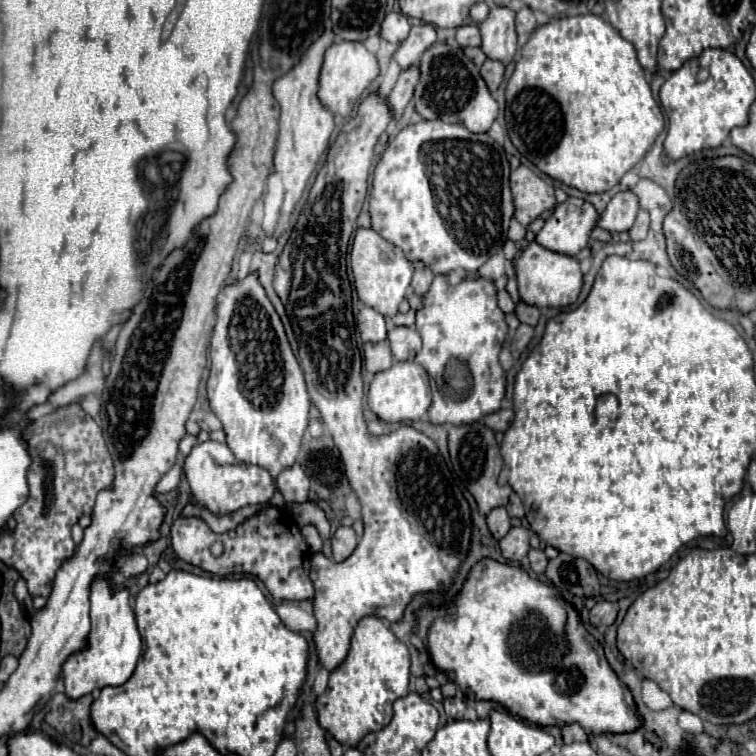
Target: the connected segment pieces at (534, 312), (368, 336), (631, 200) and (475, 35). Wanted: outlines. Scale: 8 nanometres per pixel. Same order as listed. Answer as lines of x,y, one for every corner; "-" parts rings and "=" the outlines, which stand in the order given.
520,302
516,306
514,314
518,316
518,320
522,324
528,324
528,326
536,326
538,324
538,318
540,318
540,310
536,306
530,306
530,304
524,304
524,302
=
364,306
358,312
358,330
362,342
380,342
386,338
386,320
376,310
=
626,190
616,194
606,210
600,214
598,226
608,230
608,232
626,232
632,228
638,212
638,198
=
466,24
456,30
456,42
464,46
480,46
480,30
476,24

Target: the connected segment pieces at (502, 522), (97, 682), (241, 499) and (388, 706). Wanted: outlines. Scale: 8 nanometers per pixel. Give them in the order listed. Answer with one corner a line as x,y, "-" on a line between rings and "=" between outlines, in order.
494,508
486,516
486,522
496,540
504,538
504,534
508,534
508,530
510,530
510,516
506,514
506,508
=
96,576
90,584
90,622
92,630
86,638
86,648
70,654
62,666
62,680
68,698
80,698
94,688
124,684
132,676
142,654
142,638
130,608
128,588
118,588
108,578
=
206,440
192,448
192,452
186,456
184,472
194,498
200,504
208,506
208,510
214,514
228,514
250,504
270,504
274,492
278,492
276,482
272,480
268,470
252,464
240,464
226,444
212,440
=
366,616
358,622
352,634
352,644
346,660
330,672
328,688
316,700
318,722
344,748
354,748
374,730
382,730
392,720
392,704
408,694
410,654
390,628
376,616

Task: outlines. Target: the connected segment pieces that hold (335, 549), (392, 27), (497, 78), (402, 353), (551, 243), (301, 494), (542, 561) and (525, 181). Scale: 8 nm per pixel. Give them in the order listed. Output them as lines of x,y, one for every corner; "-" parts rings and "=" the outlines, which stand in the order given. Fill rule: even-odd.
340,526
336,530
336,534
332,536
332,558
336,562
344,562
344,558
348,558
348,554
352,554
352,550
356,546
358,546
358,538
356,538
354,530
=
388,12
382,26
380,26
380,38
392,44
400,44
410,32
410,24
408,18
400,12
=
486,60
480,68
480,74
484,78
484,82
488,84
490,92
496,92
502,78
504,78
504,64
502,62
496,62
496,60
=
392,328
388,332
388,340
390,340
390,348
396,360
414,360
414,356
420,352
422,348
422,338
414,328
=
568,198
554,208
552,216
536,234
536,242
552,252
576,256
588,244
596,220
598,212
590,202
=
292,464
284,468
278,474
276,482
286,502
306,502
308,500
308,476
300,468
300,464
=
530,550
528,558
530,558
530,566
532,566
532,570
534,570
536,574
542,574
542,572
546,570
548,558
544,556
544,552
542,552
542,550
=
520,166
510,174
510,188
516,206
514,216
524,228
556,204
554,188
526,166

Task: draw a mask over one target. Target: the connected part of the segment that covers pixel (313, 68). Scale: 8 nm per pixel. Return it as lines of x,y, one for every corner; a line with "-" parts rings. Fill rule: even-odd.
324,30
324,34
312,42
312,46
304,52
304,58
288,70
288,74
280,76
274,82
274,98
280,104
280,134
276,142
274,154
274,172
268,176
268,192
264,198
264,222
262,228
266,236
278,238
290,224
290,214
300,200
308,178
312,176
320,156
328,148
330,134
334,130
334,114
316,98
318,90
318,76
326,48
334,42
334,32

